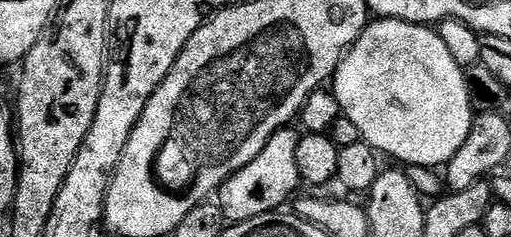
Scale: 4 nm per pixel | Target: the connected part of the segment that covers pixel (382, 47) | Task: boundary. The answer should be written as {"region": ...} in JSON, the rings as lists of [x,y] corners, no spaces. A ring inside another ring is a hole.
{"region":[[[390,17],[370,20],[359,35],[359,39],[349,48],[348,53],[342,57],[336,73],[331,78],[331,91],[337,97],[344,120],[349,120],[361,132],[358,133],[360,140],[366,141],[368,145],[377,150],[378,154],[385,156],[386,153],[387,156],[394,157],[397,161],[406,161],[409,165],[444,166],[455,155],[455,151],[459,151],[459,147],[463,147],[463,142],[467,140],[467,135],[473,126],[475,110],[467,91],[465,69],[457,62],[455,55],[451,55],[451,51],[447,51],[447,43],[443,43],[440,32],[425,23],[400,21]]]}

